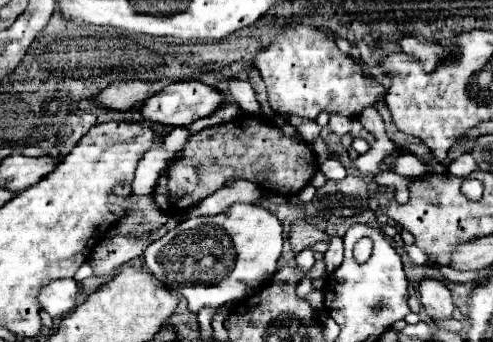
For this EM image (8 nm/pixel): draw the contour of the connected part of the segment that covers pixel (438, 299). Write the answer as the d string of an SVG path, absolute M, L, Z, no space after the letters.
M423 278L419 282L419 294L421 294L421 304L427 310L429 318L439 320L439 318L451 318L455 304L451 300L451 292L441 280L433 278Z

